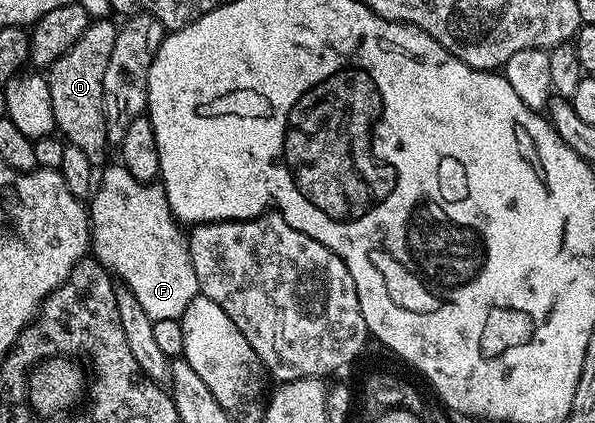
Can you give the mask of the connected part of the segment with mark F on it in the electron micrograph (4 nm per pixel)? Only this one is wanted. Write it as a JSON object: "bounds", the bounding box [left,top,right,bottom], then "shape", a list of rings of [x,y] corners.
{"bounds":[87,163,199,322],"shape":[[[109,163],[100,170],[99,180],[92,190],[87,208],[93,240],[92,256],[103,268],[109,270],[122,286],[130,289],[131,294],[135,295],[143,311],[153,322],[165,319],[180,321],[187,310],[187,305],[195,299],[199,290],[186,234],[167,203],[165,190],[160,184],[135,179],[135,175],[131,175],[131,171],[127,171],[120,163],[114,163],[114,165]]]}

